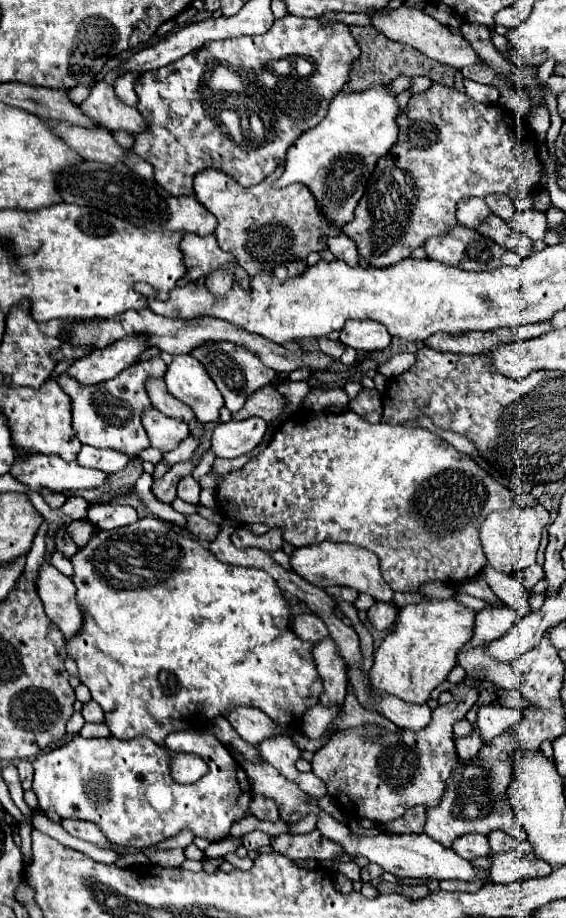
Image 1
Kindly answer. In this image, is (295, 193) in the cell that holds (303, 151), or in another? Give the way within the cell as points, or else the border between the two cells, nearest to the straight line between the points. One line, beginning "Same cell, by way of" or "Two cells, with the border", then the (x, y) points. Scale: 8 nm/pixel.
Two cells, with the border (277, 188), (285, 188), (286, 186), (289, 186), (293, 183), (302, 183), (305, 184), (308, 188), (311, 188), (312, 194), (314, 194), (315, 197)

